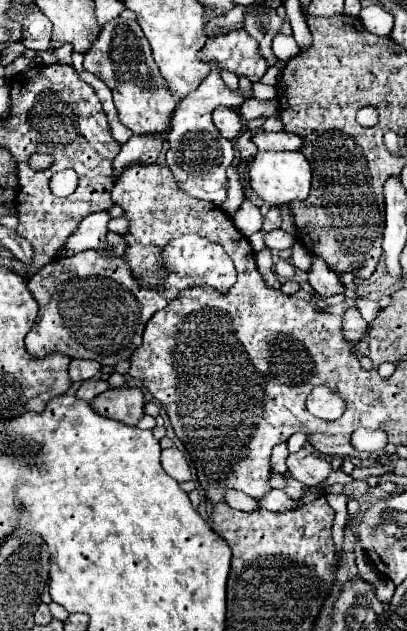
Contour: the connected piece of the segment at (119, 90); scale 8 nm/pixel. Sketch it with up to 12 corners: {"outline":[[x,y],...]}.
{"outline":[[137,21],[107,23],[83,69],[133,133],[161,133],[179,103]]}

